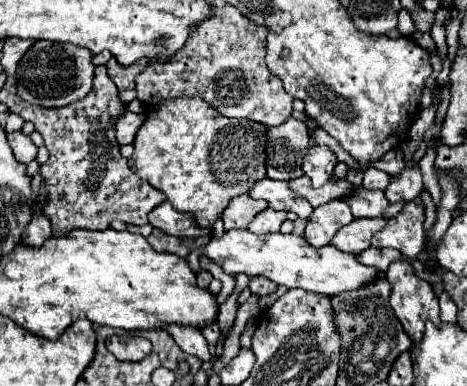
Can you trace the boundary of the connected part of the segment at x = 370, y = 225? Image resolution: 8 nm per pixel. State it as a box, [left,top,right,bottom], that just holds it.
[331,217,385,253]

